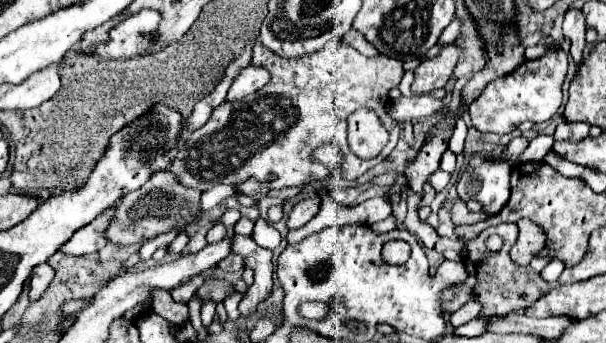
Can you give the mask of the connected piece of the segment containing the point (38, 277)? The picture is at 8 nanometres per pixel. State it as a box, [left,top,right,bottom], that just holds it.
[28,264,54,302]

